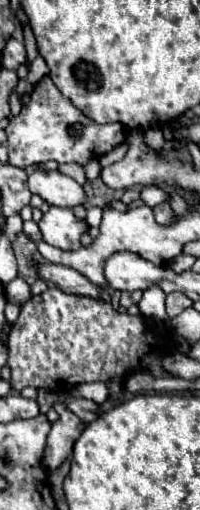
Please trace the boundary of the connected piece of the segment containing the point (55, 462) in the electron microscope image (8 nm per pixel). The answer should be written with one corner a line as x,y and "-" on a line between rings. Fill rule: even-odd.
55,405
59,419
53,423
49,437
47,437
47,449
45,449
45,467
49,471
55,471
69,455
75,439
83,433
85,423
75,417
75,413
67,411
63,405

